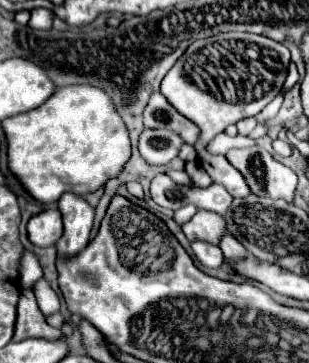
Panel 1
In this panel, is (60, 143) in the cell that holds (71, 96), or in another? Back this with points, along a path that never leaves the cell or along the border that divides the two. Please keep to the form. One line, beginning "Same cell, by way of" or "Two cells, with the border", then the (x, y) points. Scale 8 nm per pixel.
Same cell, by way of (57, 134)

